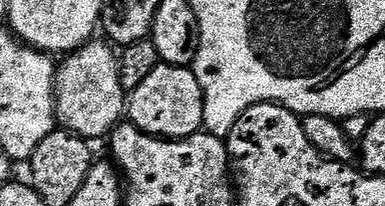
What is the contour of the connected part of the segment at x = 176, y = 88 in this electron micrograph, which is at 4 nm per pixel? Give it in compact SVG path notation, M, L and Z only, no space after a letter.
M156 63L153 71L134 87L136 89L132 93L130 90L125 101L125 117L143 133L164 139L182 139L204 128L203 92L194 68Z

